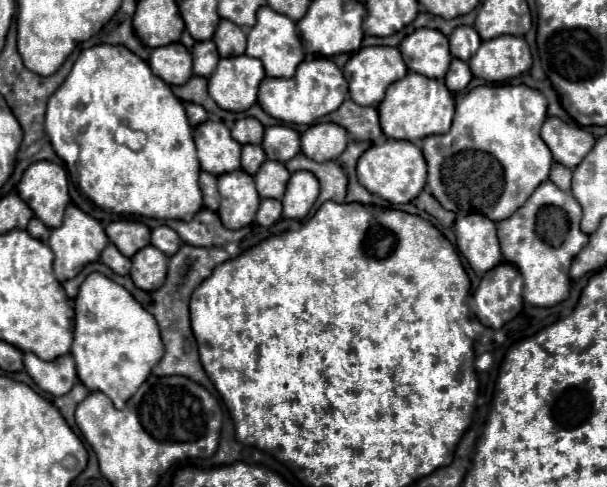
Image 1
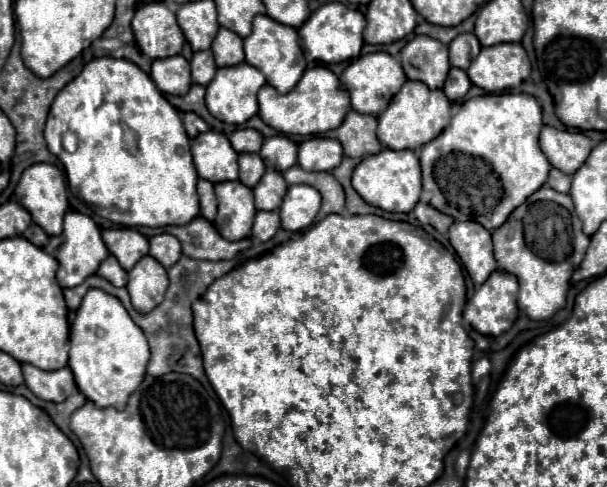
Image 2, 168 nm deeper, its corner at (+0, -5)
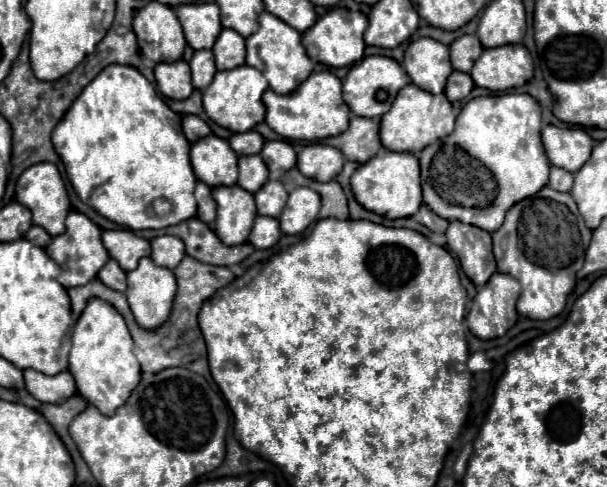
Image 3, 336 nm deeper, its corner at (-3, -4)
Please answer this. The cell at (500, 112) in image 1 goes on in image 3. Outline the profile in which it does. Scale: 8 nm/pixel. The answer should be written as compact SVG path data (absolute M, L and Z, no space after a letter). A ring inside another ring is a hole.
M499 94L469 100L455 120L455 130L441 142L421 152L421 186L423 203L445 220L461 220L495 232L507 210L539 192L549 180L549 160L541 144L541 106L529 94Z

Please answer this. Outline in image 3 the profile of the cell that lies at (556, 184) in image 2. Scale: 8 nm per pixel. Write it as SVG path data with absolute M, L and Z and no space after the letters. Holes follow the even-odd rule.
M551 166L551 176L549 176L549 186L559 190L559 192L569 192L571 186L573 186L573 174L563 170L563 168L557 168L557 166Z

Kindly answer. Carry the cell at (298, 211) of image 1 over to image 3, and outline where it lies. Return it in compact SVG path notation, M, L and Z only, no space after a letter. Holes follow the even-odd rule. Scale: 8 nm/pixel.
M295 188L279 218L283 234L301 234L317 218L319 208L321 200L317 192L311 192L311 188Z

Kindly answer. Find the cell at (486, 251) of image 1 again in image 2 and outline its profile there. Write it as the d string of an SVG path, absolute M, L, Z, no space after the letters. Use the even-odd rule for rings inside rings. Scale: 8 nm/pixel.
M456 221L448 231L448 239L476 285L482 285L490 273L496 271L498 265L492 251L492 237L480 223Z

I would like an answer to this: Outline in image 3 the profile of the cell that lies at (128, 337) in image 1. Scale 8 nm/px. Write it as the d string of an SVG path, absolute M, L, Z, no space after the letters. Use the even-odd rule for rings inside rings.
M93 298L77 320L73 328L73 348L69 352L69 372L75 378L77 392L105 416L111 416L123 406L131 390L139 384L141 368L133 354L133 340L127 324L105 300Z

